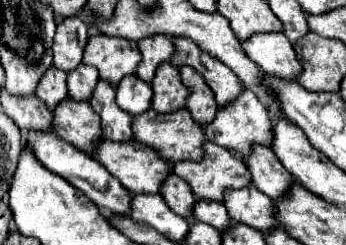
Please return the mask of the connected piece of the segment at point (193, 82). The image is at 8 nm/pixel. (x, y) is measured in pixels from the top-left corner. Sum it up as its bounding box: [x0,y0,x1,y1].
[180,65,218,125]

